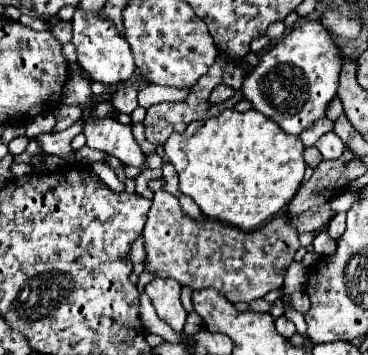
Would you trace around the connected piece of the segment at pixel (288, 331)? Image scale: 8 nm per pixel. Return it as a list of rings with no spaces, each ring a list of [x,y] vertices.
[[[281,316],[277,322],[277,332],[283,336],[283,338],[291,338],[295,334],[295,324],[291,320],[287,320],[285,316]]]

